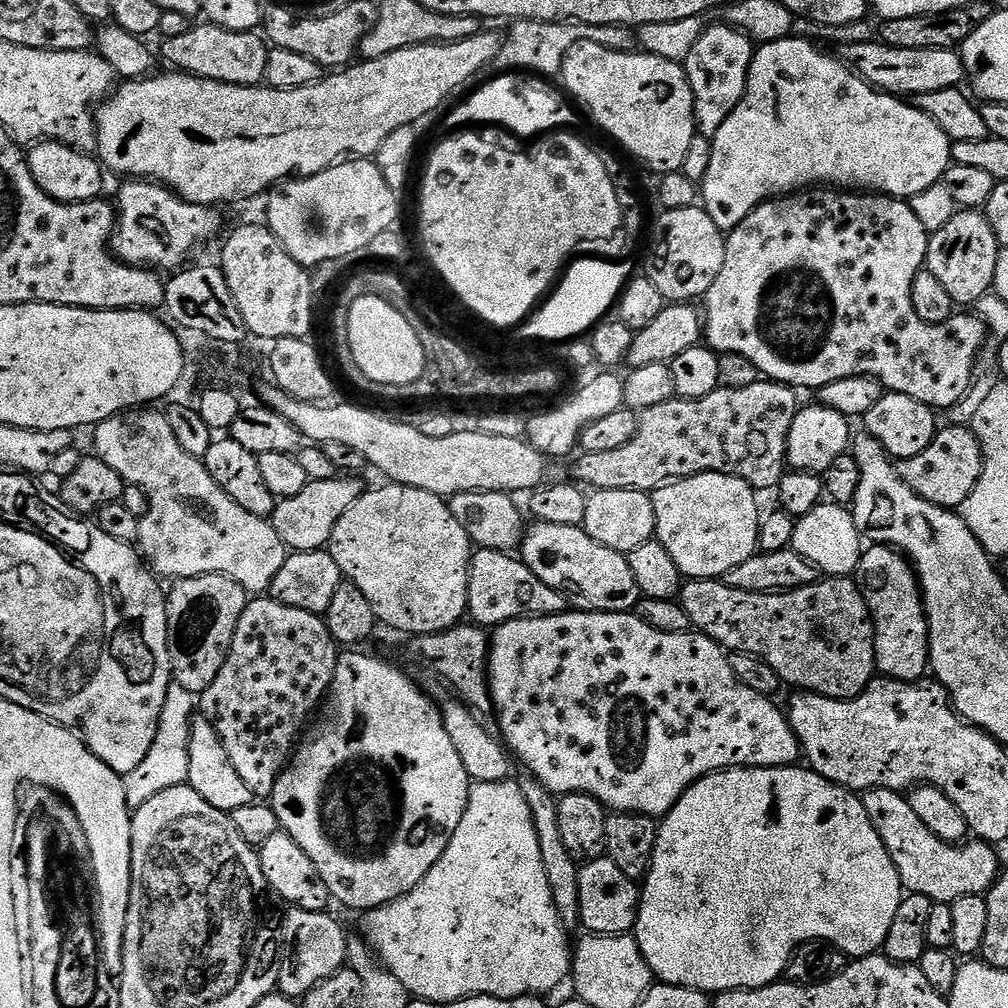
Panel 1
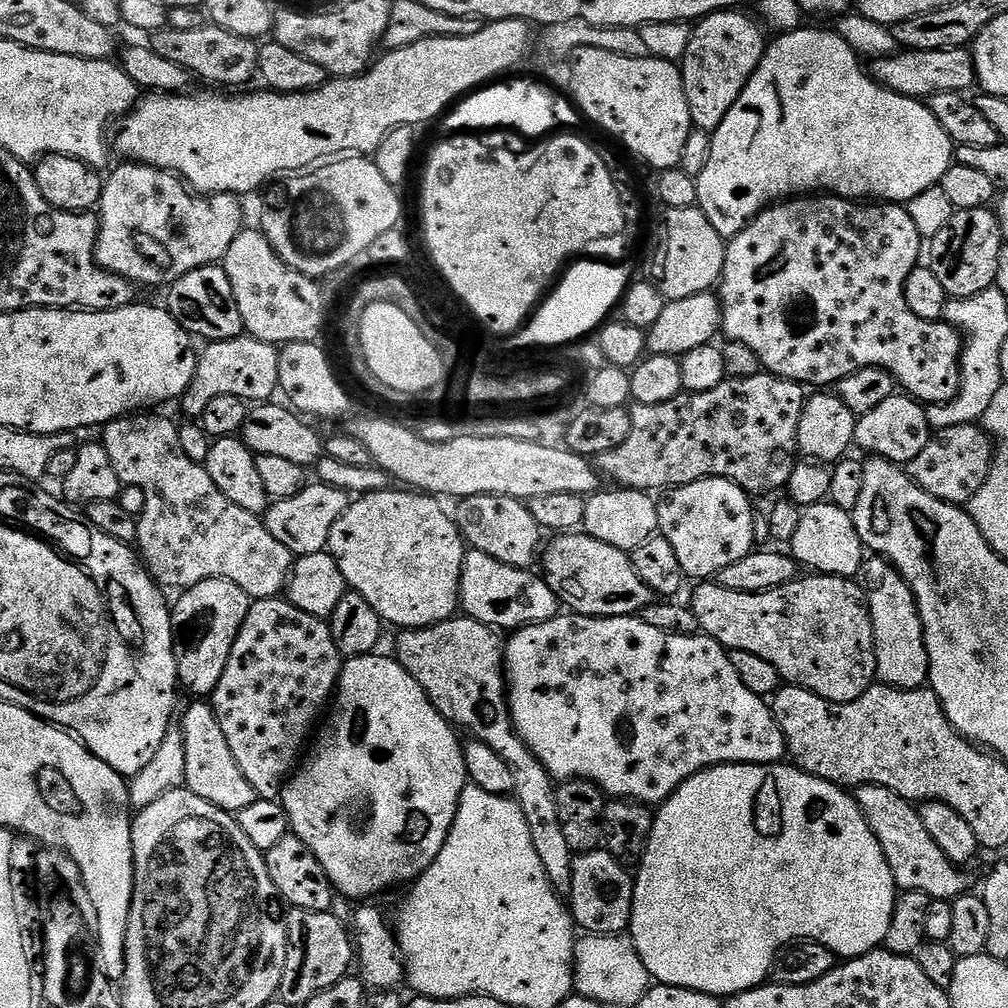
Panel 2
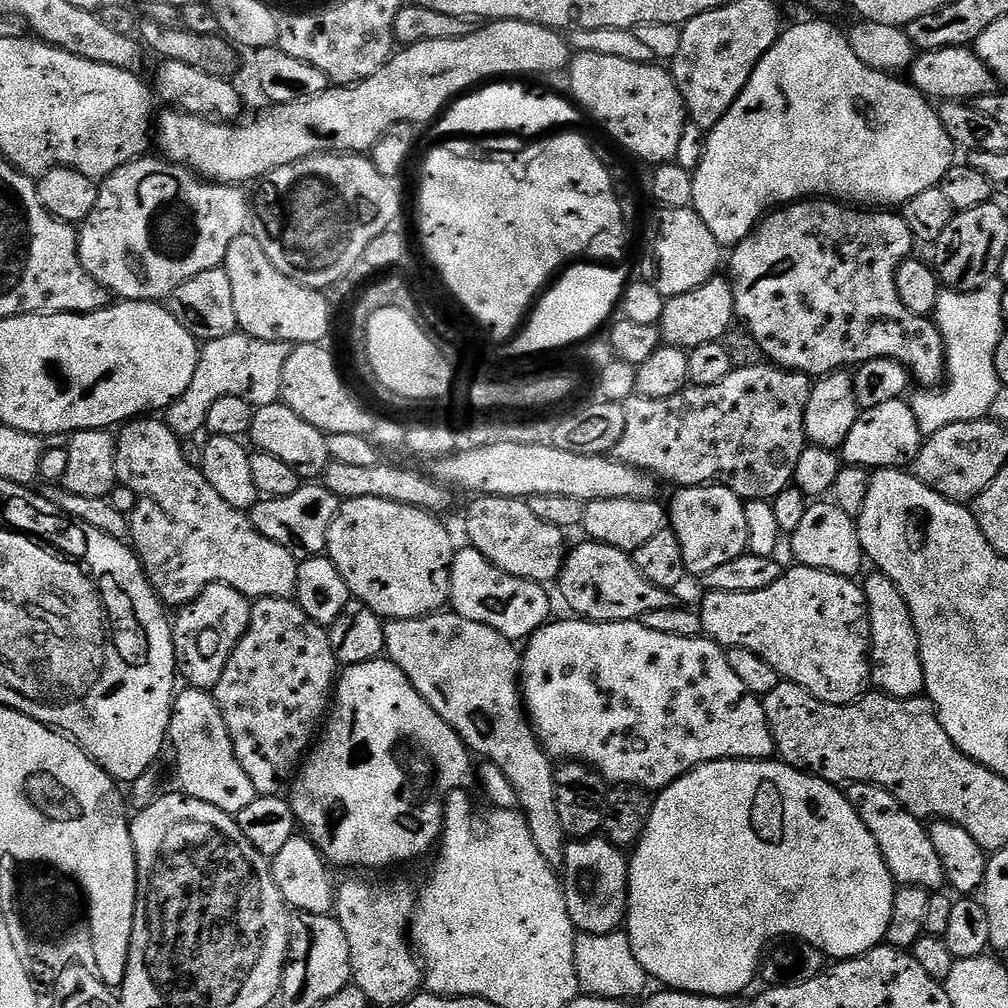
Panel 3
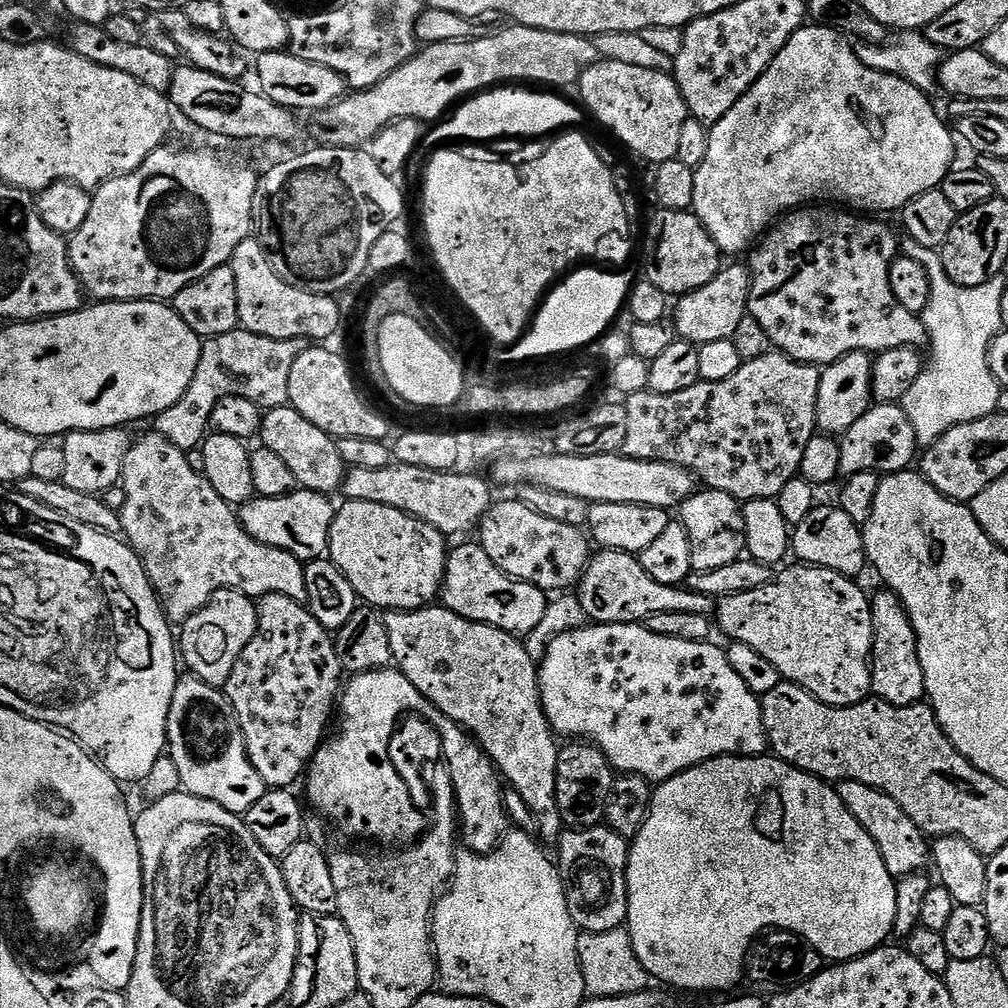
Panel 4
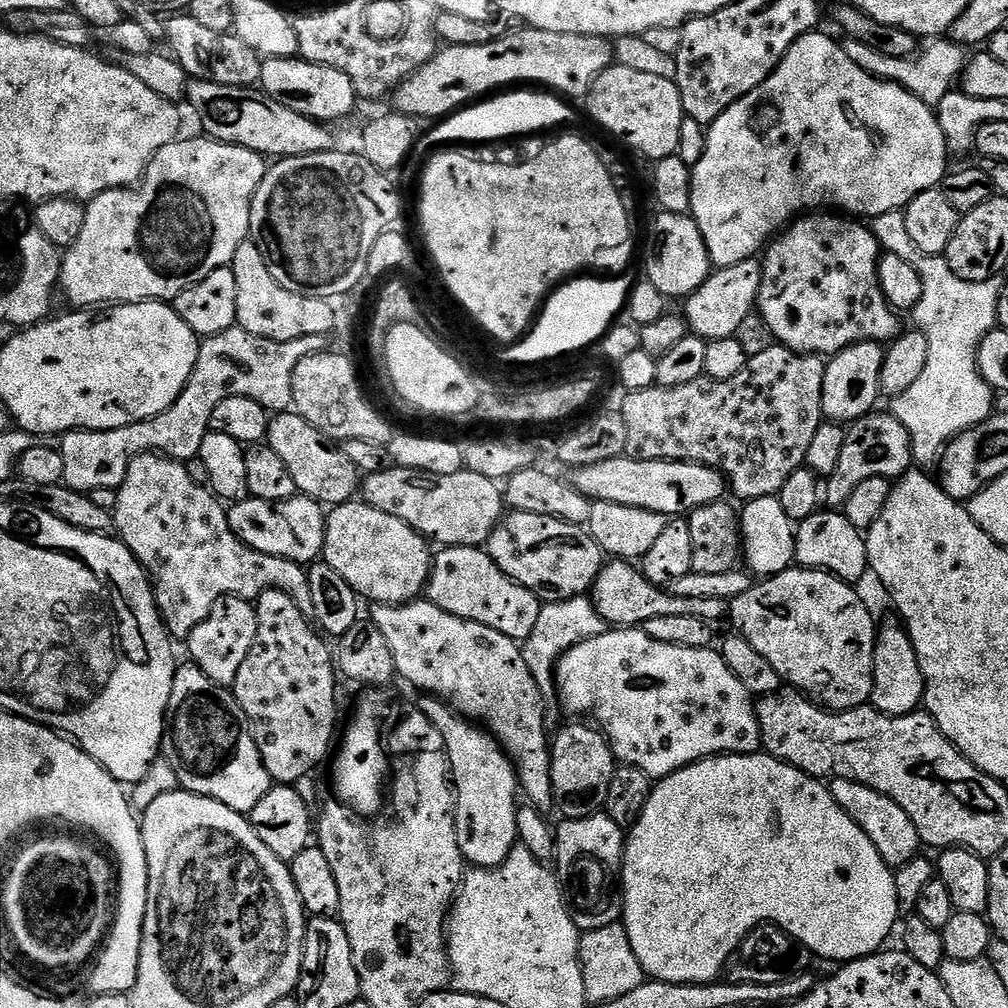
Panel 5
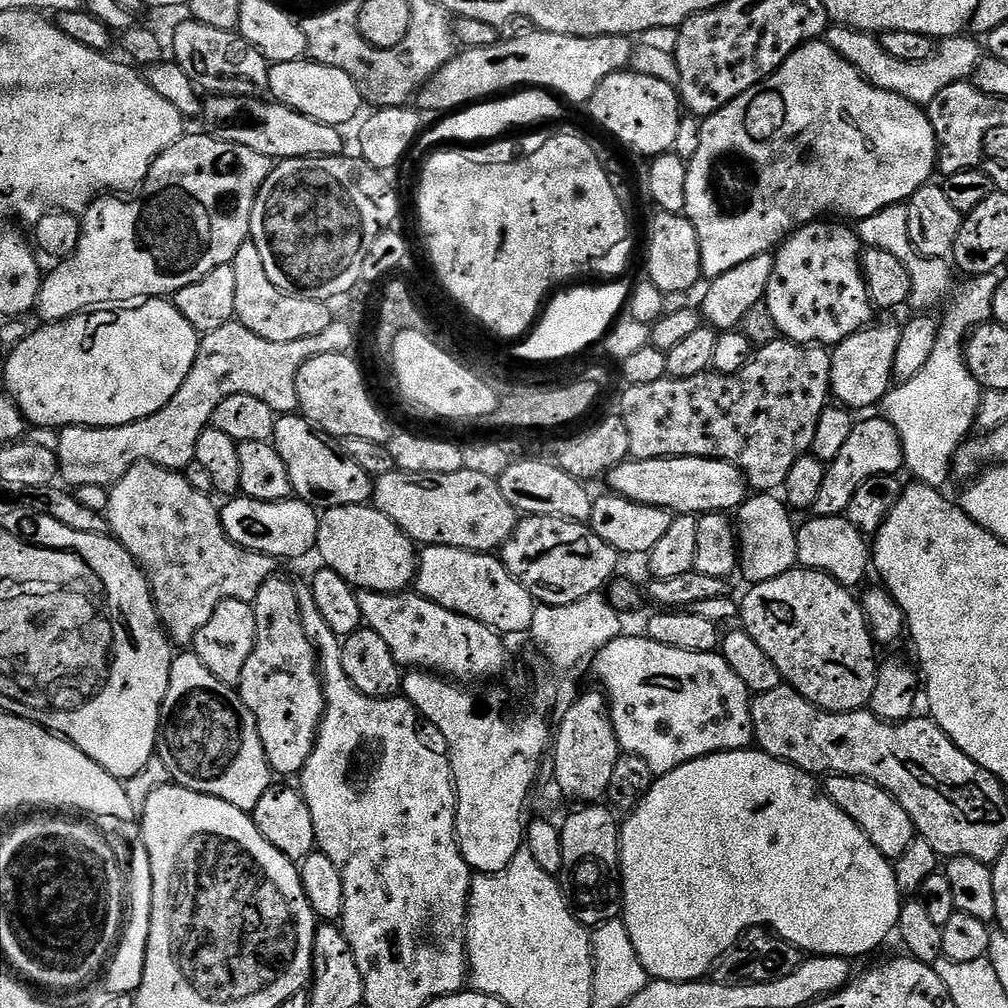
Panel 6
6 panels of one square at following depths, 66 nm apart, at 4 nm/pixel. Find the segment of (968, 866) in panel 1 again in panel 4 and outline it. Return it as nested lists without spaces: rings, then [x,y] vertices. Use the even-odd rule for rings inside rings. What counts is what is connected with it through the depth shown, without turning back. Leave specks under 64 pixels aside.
[[[853,780],[839,781],[835,785],[835,789],[838,798],[842,798],[846,810],[850,810],[850,814],[854,814],[854,818],[858,818],[858,826],[862,826],[862,830],[866,830],[866,834],[870,834],[870,838],[874,838],[874,842],[882,854],[882,862],[886,862],[886,870],[890,870],[892,876],[897,878],[915,876],[923,869],[920,868],[923,864],[929,863],[929,841],[924,833],[918,830],[918,826],[914,826],[914,822],[910,822],[906,810],[902,810],[902,806],[898,806],[898,802],[894,802],[894,798],[882,794],[876,788]]]

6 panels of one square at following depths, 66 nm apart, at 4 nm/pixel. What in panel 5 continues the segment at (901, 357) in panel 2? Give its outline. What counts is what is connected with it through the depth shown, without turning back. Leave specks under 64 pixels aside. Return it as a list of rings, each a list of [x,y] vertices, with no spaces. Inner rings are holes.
[[[828,214],[801,215],[795,222],[789,223],[767,245],[763,253],[756,308],[766,326],[770,326],[773,341],[795,352],[831,358],[842,349],[849,348],[852,344],[860,344],[864,340],[895,340],[902,332],[901,317],[890,307],[882,294],[882,286],[876,273],[882,249],[875,234],[867,223],[859,219],[845,218],[840,214],[824,215]]]

